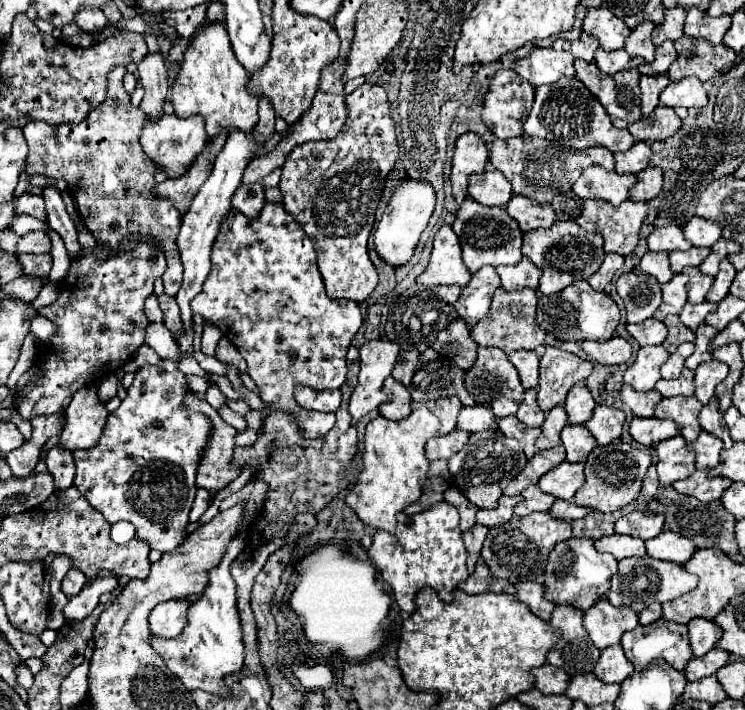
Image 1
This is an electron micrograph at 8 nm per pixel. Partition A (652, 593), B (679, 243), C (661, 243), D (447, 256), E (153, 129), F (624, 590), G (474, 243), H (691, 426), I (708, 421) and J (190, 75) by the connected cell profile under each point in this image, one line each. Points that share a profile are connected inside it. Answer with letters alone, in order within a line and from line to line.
A F
B C
D
E
G
H
I
J

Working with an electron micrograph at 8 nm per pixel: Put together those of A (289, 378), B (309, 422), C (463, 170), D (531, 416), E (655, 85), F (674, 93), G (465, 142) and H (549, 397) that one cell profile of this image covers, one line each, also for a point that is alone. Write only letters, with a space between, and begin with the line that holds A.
A B
C G
D
E
F
H

